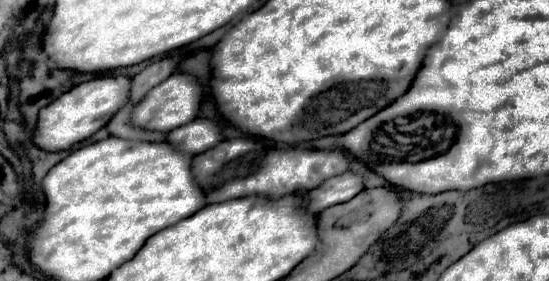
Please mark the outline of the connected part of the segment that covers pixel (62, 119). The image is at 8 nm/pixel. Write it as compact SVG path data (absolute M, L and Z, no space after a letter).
M103 76L75 86L73 90L59 96L55 102L39 110L37 126L33 132L33 144L45 152L69 150L73 144L87 140L99 128L103 128L115 112L127 102L131 80L125 76Z

